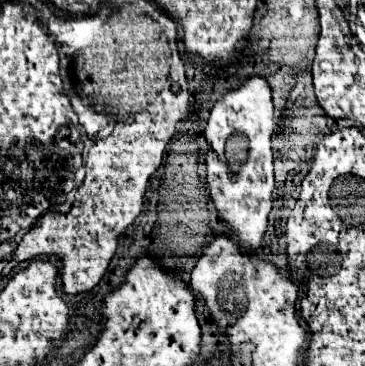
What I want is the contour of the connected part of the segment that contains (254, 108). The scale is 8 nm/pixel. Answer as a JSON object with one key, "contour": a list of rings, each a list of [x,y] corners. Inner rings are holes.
{"contour":[[[256,76],[246,80],[244,86],[230,90],[224,98],[220,98],[210,110],[210,118],[204,128],[204,138],[210,146],[206,154],[206,180],[210,198],[218,210],[220,220],[230,226],[238,244],[248,252],[260,248],[268,214],[272,210],[272,110],[270,86],[264,78]]]}

